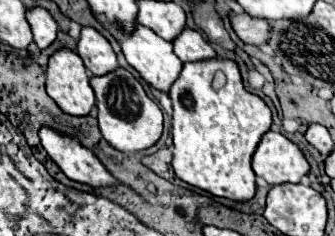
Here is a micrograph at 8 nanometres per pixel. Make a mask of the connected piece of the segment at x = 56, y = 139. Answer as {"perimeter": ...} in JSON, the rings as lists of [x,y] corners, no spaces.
{"perimeter":[[[46,124],[40,128],[38,134],[48,156],[62,168],[68,178],[90,186],[116,184],[114,176],[102,166],[102,162],[94,156],[92,150],[80,144],[76,136],[64,134]]]}

